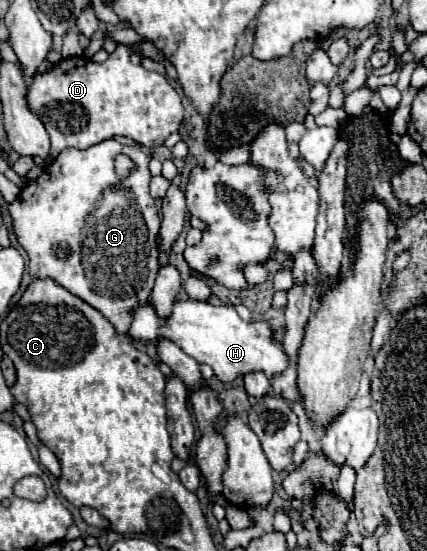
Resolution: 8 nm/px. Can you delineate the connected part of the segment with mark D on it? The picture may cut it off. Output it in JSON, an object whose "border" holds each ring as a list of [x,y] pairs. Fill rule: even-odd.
{"border":[[[118,43],[113,54],[101,64],[83,58],[69,58],[55,64],[49,72],[37,74],[29,84],[29,106],[45,124],[51,136],[51,156],[55,158],[65,148],[89,148],[117,134],[135,140],[145,148],[161,146],[169,134],[177,132],[183,120],[183,104],[177,90],[169,84],[167,76],[133,66],[129,60],[129,48]]]}

